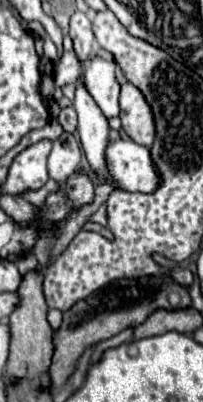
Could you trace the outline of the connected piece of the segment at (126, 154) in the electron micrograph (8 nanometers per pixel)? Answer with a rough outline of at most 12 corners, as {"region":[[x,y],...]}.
{"region":[[132,140],[108,142],[114,186],[154,192],[160,182],[150,150]]}

